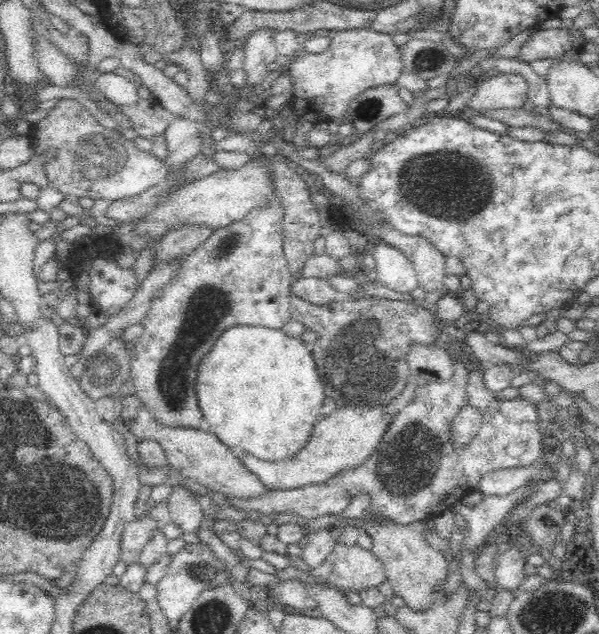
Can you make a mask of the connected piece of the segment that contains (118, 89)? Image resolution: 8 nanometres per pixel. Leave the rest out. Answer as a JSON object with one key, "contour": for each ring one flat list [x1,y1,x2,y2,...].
{"contour":[[95,72,93,80,97,88,107,96,107,100,119,106,129,106,139,98,139,90,135,88,135,84,115,72]]}

